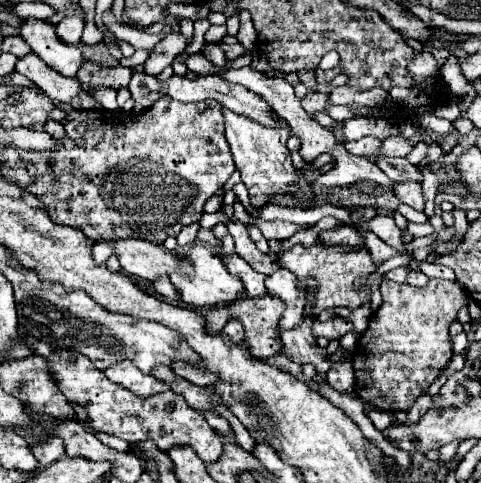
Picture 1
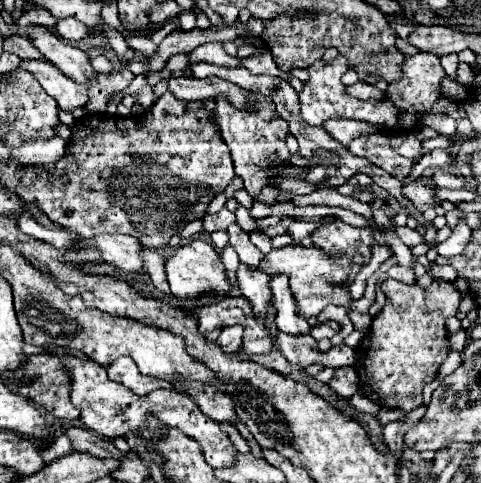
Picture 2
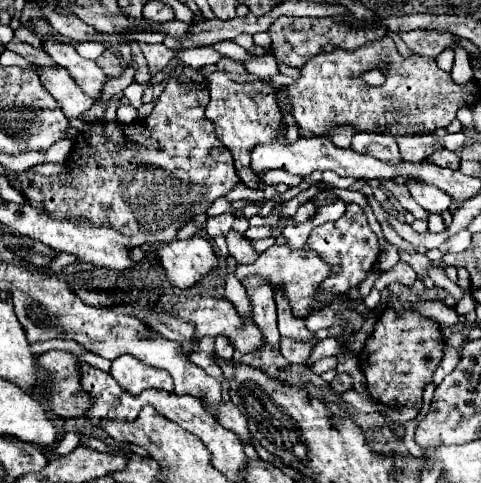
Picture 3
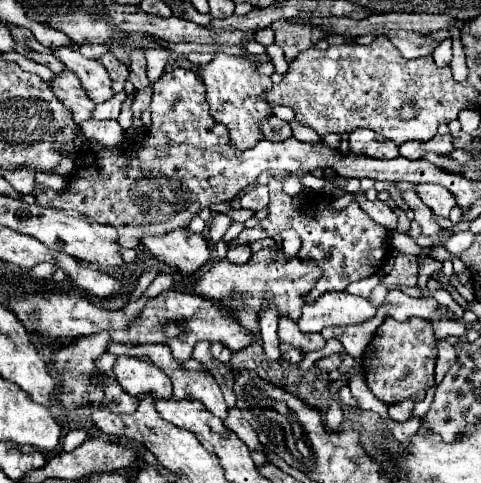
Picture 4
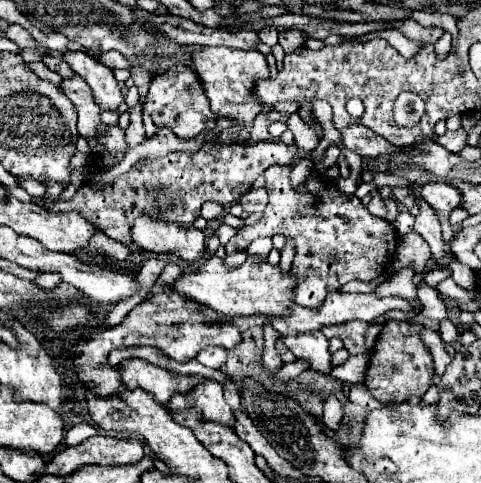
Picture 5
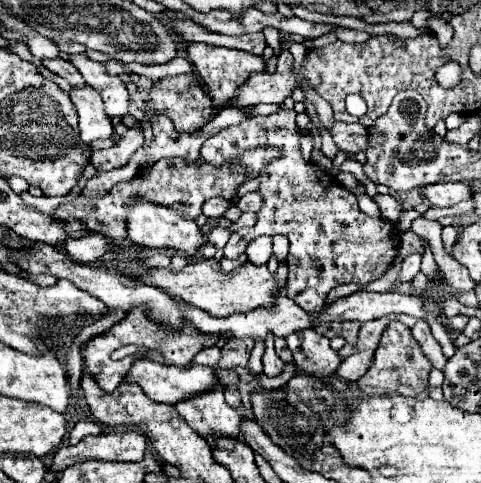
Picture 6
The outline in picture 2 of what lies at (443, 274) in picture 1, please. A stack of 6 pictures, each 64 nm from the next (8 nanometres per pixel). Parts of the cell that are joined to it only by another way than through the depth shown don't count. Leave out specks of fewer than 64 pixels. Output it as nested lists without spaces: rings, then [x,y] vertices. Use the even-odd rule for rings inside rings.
[[[432,264],[428,274],[436,276],[436,278],[442,278],[446,282],[454,282],[458,278],[458,274],[456,274],[456,270],[452,266],[438,266],[438,264]]]

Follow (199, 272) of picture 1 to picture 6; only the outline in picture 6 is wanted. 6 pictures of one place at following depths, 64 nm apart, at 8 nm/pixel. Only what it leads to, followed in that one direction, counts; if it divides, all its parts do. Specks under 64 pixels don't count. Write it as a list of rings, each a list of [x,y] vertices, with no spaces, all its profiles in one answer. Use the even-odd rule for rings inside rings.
[[[134,200],[132,208],[128,210],[128,236],[134,244],[146,248],[174,248],[180,250],[184,256],[194,256],[198,248],[204,244],[202,232],[194,220],[184,220],[176,210],[164,208],[152,202]]]

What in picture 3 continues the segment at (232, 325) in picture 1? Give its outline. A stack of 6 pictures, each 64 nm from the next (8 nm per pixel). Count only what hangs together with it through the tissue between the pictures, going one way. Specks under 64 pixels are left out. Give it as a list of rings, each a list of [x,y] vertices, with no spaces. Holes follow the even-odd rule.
[[[218,336],[216,338],[216,354],[222,360],[232,360],[234,358],[234,350],[236,348],[232,348],[232,340],[228,340],[228,336]]]

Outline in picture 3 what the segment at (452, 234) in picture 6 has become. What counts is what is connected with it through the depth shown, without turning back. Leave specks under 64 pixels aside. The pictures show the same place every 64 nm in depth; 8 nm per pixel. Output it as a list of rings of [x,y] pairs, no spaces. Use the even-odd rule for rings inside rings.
[[[408,182],[406,188],[410,190],[412,198],[422,206],[426,208],[426,212],[432,212],[432,214],[442,214],[448,210],[452,198],[446,194],[446,192],[440,192],[440,188],[436,186],[430,186],[430,184],[420,184],[420,182]]]

